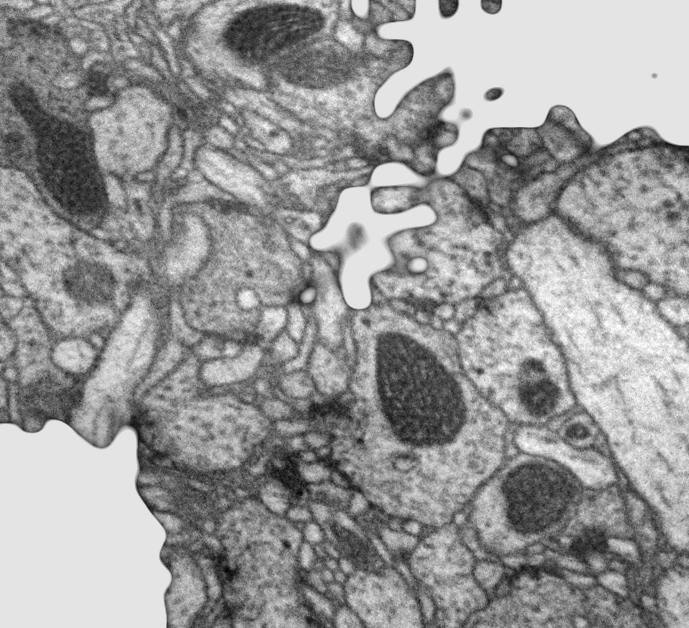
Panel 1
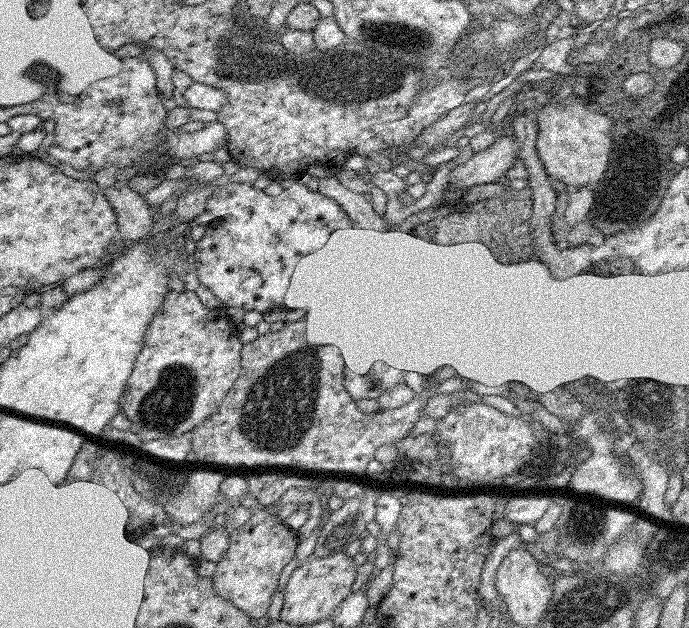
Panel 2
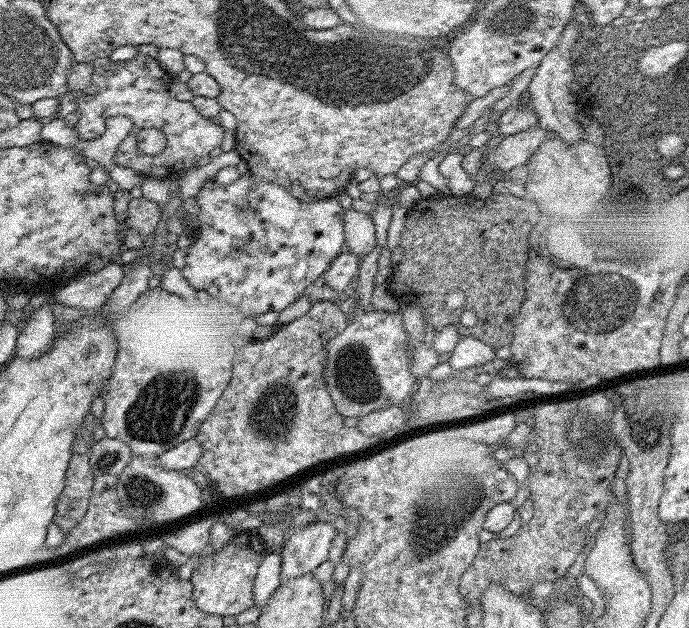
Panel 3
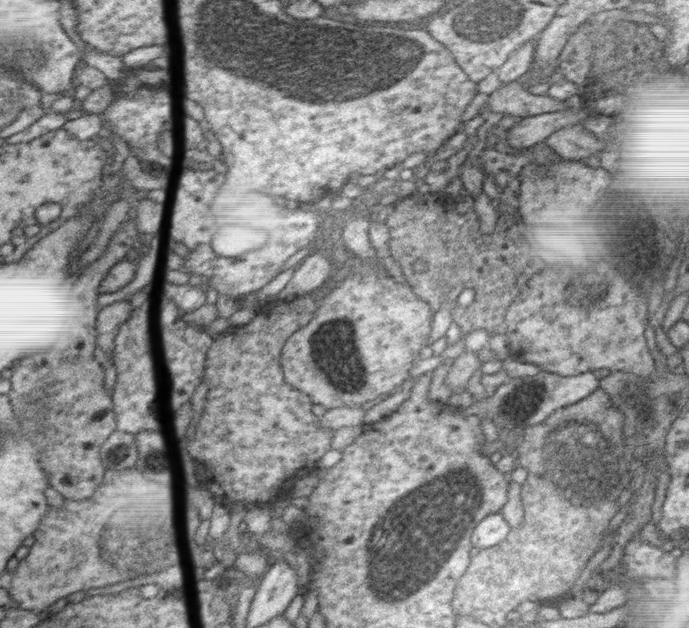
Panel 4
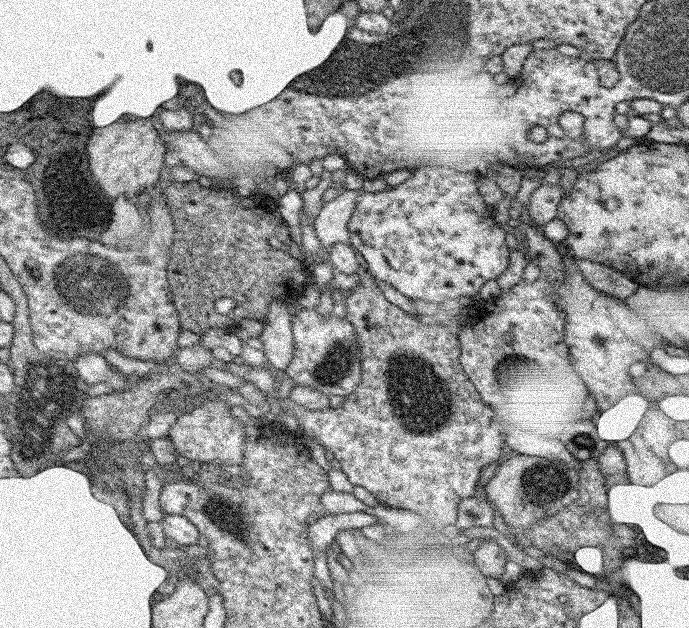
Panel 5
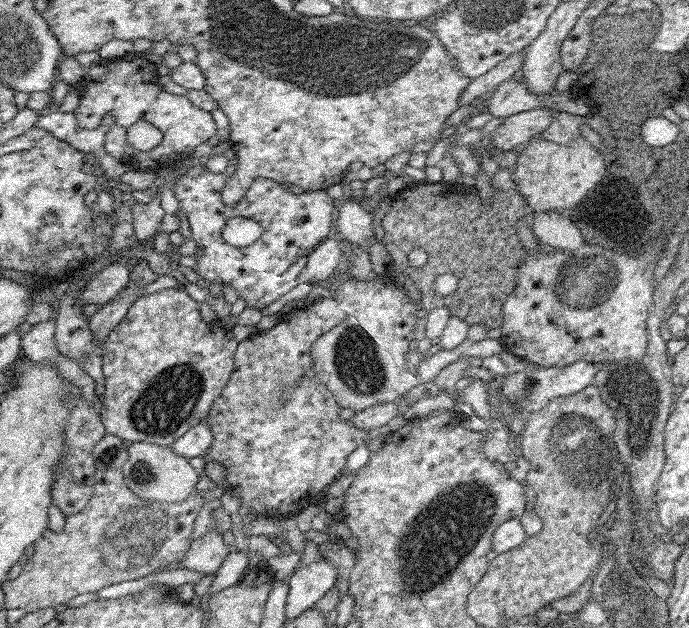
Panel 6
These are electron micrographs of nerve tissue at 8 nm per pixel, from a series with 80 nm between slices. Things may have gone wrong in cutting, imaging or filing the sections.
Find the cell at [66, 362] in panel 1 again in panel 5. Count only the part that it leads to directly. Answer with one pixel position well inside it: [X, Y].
[92, 368]

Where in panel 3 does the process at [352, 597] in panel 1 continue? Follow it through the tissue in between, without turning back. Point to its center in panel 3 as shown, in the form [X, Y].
[298, 608]

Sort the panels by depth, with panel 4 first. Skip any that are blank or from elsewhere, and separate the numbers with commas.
4, 6, 3, 5, 2, 1

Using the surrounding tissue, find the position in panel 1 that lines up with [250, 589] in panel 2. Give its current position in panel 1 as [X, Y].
[454, 609]

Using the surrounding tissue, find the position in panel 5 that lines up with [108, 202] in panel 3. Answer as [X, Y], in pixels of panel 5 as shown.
[582, 196]

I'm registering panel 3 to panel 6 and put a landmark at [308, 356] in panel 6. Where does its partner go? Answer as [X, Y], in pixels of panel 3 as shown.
[304, 365]

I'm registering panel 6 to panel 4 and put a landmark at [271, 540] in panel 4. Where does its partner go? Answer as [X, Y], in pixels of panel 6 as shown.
[297, 545]

